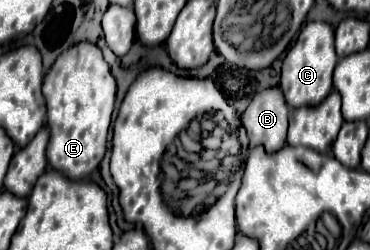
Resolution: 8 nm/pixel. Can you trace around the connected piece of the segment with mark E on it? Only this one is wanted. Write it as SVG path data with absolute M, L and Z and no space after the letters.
M78 43L64 51L42 83L48 105L48 163L72 181L82 181L98 169L106 153L106 135L116 101L116 81L102 51L92 43Z

